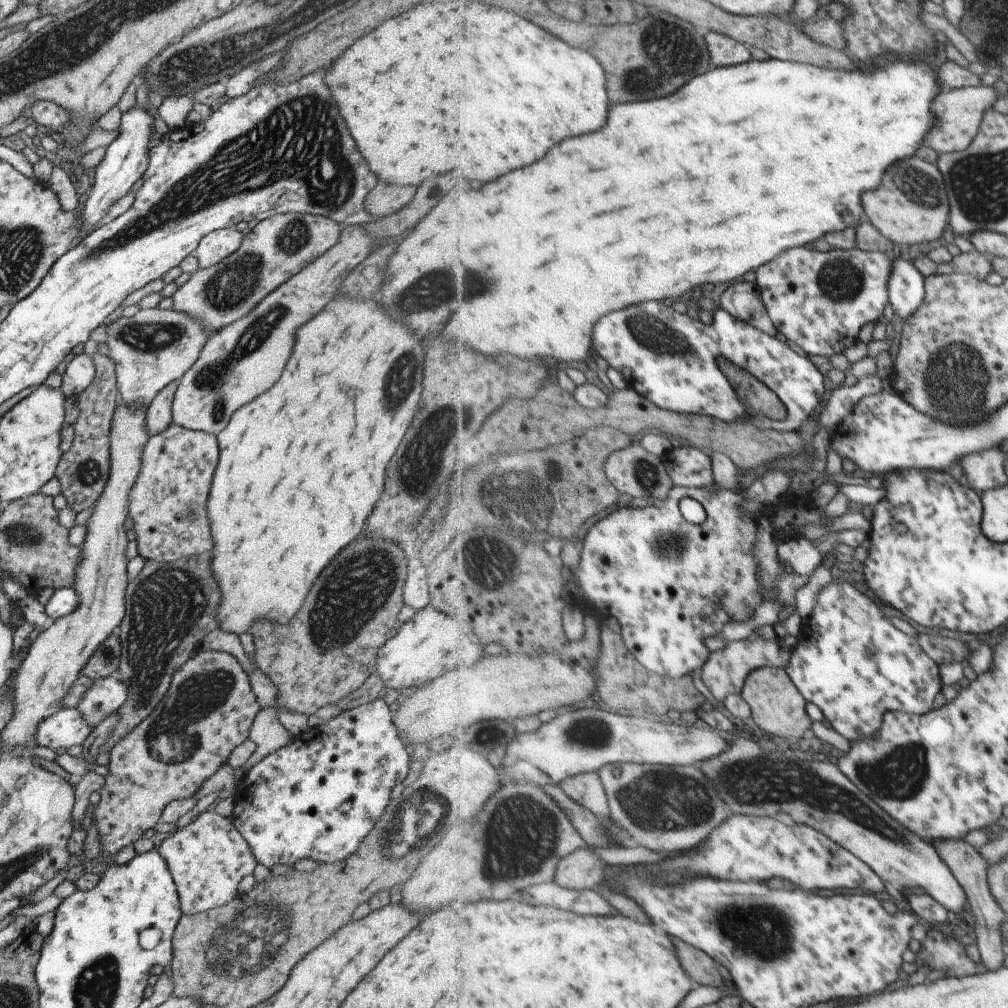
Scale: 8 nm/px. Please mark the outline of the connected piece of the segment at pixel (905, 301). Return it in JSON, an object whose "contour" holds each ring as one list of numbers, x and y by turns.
{"contour":[[895,258,891,276,891,304,896,313,907,322,927,299,927,278,914,266,913,261]]}

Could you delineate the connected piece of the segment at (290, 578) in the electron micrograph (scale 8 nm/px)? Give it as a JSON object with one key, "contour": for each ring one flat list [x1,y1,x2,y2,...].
{"contour":[[334,300,324,308,324,312,320,312,316,318,312,318,306,326,298,330,292,358,286,364,286,370,280,376,280,380,274,384,274,388,270,388,266,394,262,394,248,406,238,408,232,414,230,424,227,424,227,427,217,435,219,459,215,473,212,475,205,504,213,538,213,547,210,550,210,570,221,596,215,616,220,630,242,636,259,620,273,621,282,626,288,625,304,604,304,598,308,590,312,588,312,582,316,580,316,576,330,564,330,560,342,548,346,548,350,542,363,534,364,520,368,518,368,514,371,514,381,499,386,466,396,454,398,444,414,418,414,410,418,406,420,392,422,392,422,386,420,386,422,360,424,360,424,350,418,338,412,332,408,332,408,328,404,328,402,324,392,322,380,306,368,300,364,302,364,308,362,304,352,302,352,300]]}

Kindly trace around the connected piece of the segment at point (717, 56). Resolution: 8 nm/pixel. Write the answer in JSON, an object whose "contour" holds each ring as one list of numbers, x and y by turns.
{"contour":[[714,31,704,32,716,66,738,66,754,60,753,49,746,43]]}

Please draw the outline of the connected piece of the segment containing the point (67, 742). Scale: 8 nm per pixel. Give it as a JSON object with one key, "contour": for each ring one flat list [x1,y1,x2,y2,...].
{"contour":[[74,708,62,709,39,722,33,739,50,750,81,745,93,729]]}

